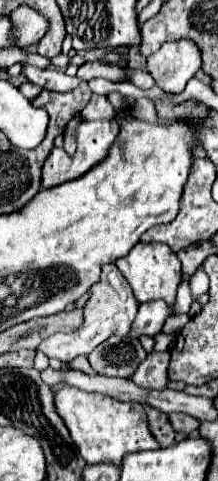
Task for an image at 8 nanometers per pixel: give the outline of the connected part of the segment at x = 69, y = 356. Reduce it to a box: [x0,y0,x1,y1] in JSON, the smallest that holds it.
[36,264,138,362]

